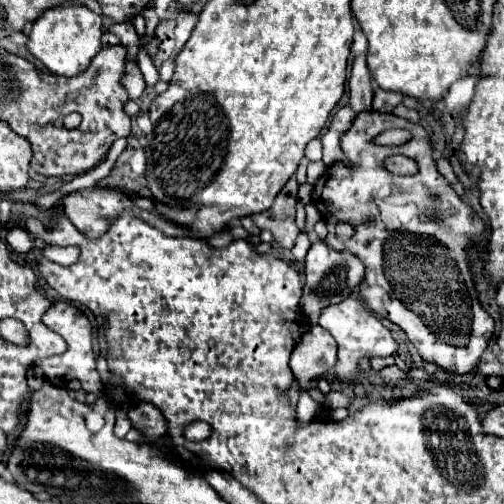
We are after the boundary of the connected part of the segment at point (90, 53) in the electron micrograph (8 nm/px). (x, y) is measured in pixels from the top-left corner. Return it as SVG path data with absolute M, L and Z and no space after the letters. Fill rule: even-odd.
M58 5L54 9L44 11L32 25L32 31L28 35L28 51L42 61L52 73L64 75L64 77L74 77L82 73L92 57L102 49L102 17L90 11L88 7L78 7L78 5Z

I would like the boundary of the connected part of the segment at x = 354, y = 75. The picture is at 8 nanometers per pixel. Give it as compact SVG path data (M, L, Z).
M364 55L354 59L348 89L350 89L350 109L354 113L362 113L362 111L372 109L374 89L372 89L372 77L370 77L370 71L366 67L366 57Z

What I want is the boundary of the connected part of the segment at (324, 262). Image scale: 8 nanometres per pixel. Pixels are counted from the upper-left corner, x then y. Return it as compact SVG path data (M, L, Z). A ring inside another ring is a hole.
M316 241L312 243L306 255L304 273L306 273L306 285L304 285L304 297L302 297L300 307L304 315L308 317L310 325L316 325L324 307L332 303L340 303L340 299L348 297L360 285L364 277L364 265L360 265L360 259L356 259L354 255L332 251L324 241Z

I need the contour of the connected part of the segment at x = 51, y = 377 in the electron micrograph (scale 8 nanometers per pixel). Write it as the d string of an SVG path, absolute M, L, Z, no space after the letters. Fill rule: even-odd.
M54 301L52 307L44 313L44 323L58 335L64 337L64 341L68 343L66 353L58 355L58 357L48 357L48 359L40 359L40 367L46 375L46 379L56 385L56 387L66 387L66 383L70 379L78 379L84 387L86 393L95 393L99 396L103 395L104 385L101 381L98 371L96 371L96 355L92 349L92 325L86 317L86 313L82 309L78 309L72 303L66 301Z

